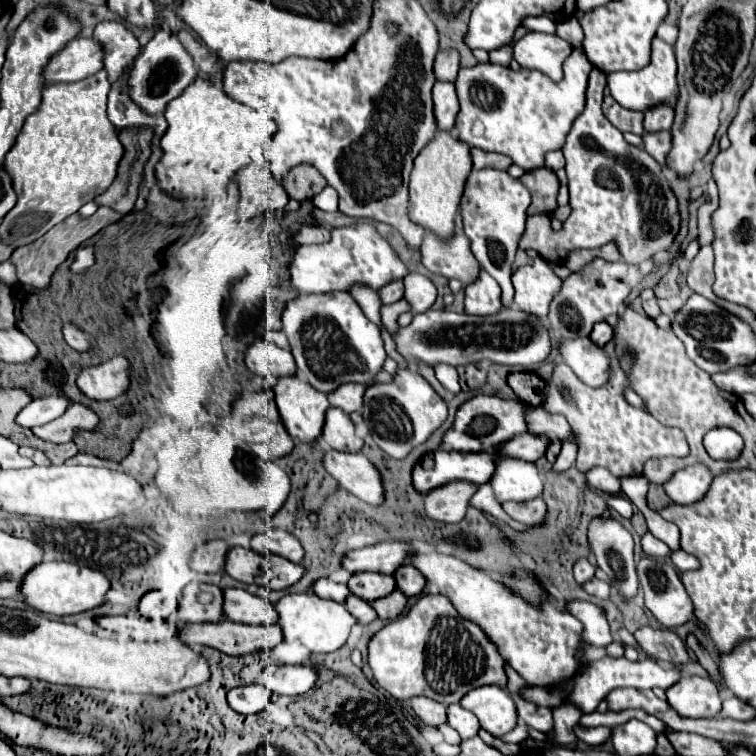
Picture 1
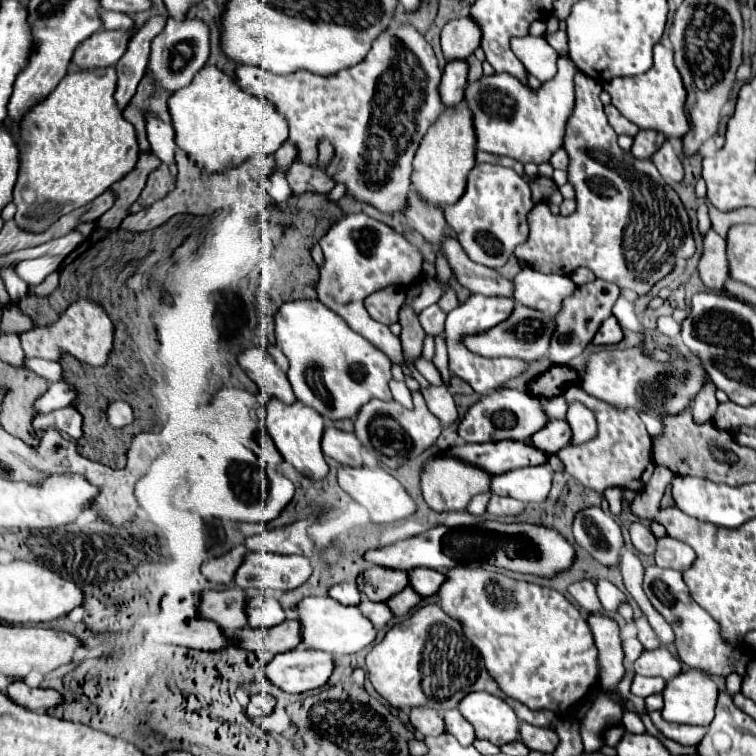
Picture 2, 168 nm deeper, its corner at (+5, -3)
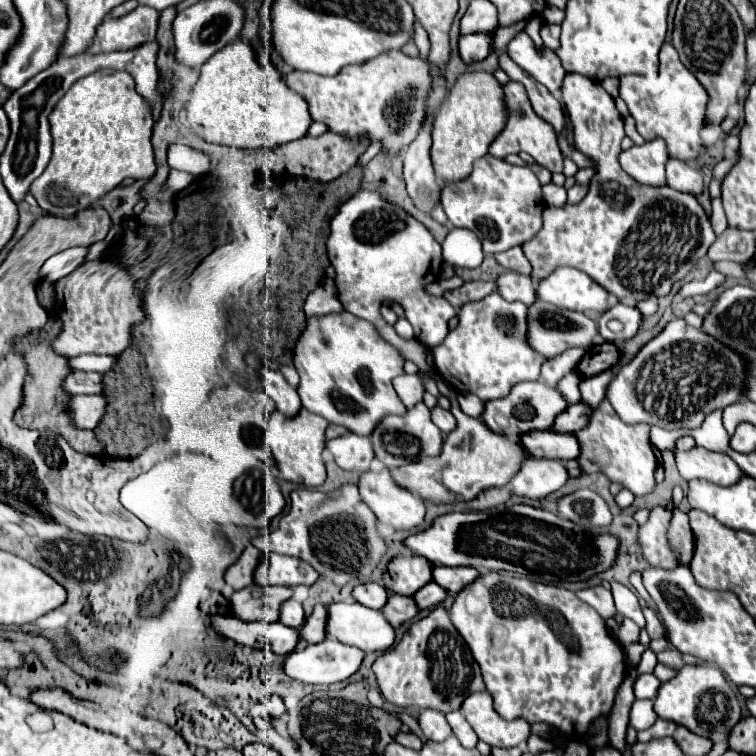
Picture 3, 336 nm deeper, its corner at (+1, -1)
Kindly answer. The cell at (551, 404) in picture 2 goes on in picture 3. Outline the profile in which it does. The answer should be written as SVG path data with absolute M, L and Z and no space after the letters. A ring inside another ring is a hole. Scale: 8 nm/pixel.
M569 372L567 376L563 376L561 380L559 380L559 384L555 386L559 392L561 392L561 396L567 400L567 404L577 404L579 402L579 382L581 382L583 378L581 376L577 376L577 372Z

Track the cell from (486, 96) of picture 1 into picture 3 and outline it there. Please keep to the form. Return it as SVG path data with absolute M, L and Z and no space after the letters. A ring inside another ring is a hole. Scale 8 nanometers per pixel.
M507 82L505 84L505 108L507 108L505 130L499 132L499 136L491 142L489 154L493 154L495 158L505 158L507 154L527 152L535 158L537 164L541 164L549 172L561 172L563 170L563 156L561 156L559 146L557 146L555 130L551 124L547 124L543 118L539 118L535 114L533 106L529 104L529 98L527 98L523 84L519 84L519 82Z

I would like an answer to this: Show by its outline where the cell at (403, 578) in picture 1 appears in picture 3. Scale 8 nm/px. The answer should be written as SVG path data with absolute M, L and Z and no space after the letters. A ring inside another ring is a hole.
M433 566L433 582L437 582L447 592L457 594L465 584L471 584L477 578L477 570L473 568L445 568Z

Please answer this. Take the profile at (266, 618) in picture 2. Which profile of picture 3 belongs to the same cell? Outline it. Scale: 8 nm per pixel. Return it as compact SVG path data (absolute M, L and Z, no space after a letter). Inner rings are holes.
M285 600L285 604L281 604L281 610L279 610L279 622L289 628L301 628L301 624L305 622L303 606L299 602Z

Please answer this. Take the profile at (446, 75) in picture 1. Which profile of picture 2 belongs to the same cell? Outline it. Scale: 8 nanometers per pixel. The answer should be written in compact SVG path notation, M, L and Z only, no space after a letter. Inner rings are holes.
M463 16L451 20L441 32L441 48L447 60L467 58L481 42L481 26L475 18Z

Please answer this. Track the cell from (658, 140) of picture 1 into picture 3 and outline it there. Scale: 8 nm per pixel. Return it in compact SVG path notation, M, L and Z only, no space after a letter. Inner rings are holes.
M669 158L667 162L667 184L679 192L689 194L699 194L703 190L701 174L689 162L675 158Z

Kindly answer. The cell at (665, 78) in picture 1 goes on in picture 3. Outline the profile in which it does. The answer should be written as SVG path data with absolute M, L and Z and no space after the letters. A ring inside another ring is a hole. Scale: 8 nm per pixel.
M671 44L661 48L661 70L653 82L645 81L640 75L621 76L619 96L625 100L631 116L637 122L637 132L645 140L663 138L671 158L691 162L699 156L703 142L699 132L704 127L704 117L709 96L705 89L693 78L693 74L679 62L677 50Z

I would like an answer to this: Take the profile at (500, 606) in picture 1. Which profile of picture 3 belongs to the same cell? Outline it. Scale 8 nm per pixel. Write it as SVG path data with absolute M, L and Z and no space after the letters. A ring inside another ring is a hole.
M487 572L455 596L449 614L457 632L469 644L473 658L481 666L495 710L505 720L525 718L529 724L545 722L569 740L583 740L589 724L597 716L609 714L615 692L625 678L623 646L609 636L605 620L571 590L501 572Z

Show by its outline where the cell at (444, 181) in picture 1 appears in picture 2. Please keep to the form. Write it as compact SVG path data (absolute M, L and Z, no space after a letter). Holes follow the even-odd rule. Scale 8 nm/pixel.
M465 102L443 108L441 118L431 126L431 130L421 140L421 146L413 160L413 184L417 194L429 202L437 204L453 204L465 192L465 178L469 170L475 166L475 152L477 152L477 136L473 130L473 114Z

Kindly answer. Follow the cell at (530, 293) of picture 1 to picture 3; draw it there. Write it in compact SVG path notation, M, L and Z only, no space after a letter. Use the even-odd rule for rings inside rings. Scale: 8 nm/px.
M557 268L547 278L535 284L537 298L559 308L569 308L575 312L605 312L607 292L597 286L585 272L575 268Z

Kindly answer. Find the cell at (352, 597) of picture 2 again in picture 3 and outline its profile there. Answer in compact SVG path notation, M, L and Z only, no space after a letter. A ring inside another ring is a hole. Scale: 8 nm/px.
M369 582L369 584L359 584L359 586L355 586L353 592L351 592L351 596L353 596L359 604L363 604L363 606L367 606L367 608L375 608L375 610L383 608L383 604L385 604L385 600L387 600L385 588L383 588L381 584L377 584L377 582Z

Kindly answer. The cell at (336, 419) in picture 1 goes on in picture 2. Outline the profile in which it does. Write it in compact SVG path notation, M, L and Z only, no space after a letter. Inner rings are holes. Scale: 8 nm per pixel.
M327 424L323 434L323 452L325 456L337 460L341 466L363 466L361 442L353 432L343 432Z

